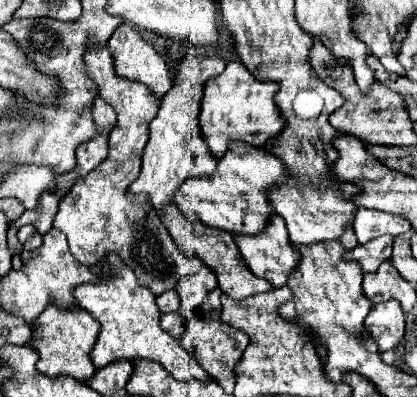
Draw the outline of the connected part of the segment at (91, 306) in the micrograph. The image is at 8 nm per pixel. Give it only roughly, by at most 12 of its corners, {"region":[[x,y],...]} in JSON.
{"region":[[115,254],[111,280],[75,288],[101,324],[95,368],[159,362],[181,380],[211,380],[177,338],[161,330],[155,294]]}

